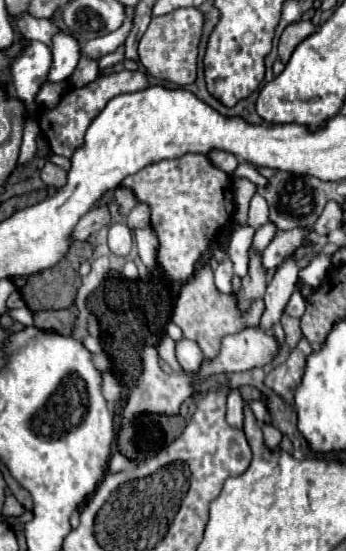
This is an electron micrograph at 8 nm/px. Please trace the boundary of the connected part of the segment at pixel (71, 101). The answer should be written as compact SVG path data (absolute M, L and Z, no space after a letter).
M121 71L121 73L113 73L113 75L107 75L107 77L99 77L95 79L93 83L85 85L85 87L77 87L77 89L71 89L63 95L63 99L59 101L57 107L53 109L47 109L41 113L39 117L39 127L41 127L41 133L49 139L49 145L51 145L51 151L57 153L57 155L63 155L63 157L73 157L73 153L83 145L83 139L85 139L85 129L91 125L91 121L103 111L103 107L117 95L121 93L133 93L137 89L145 89L149 85L147 81L147 73L143 71Z

